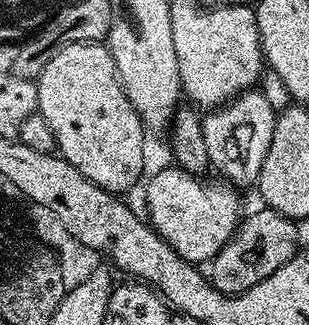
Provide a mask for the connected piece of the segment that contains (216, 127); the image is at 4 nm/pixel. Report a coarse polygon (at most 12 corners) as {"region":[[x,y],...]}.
{"region":[[246,91],[202,116],[209,164],[256,186],[277,114]]}

